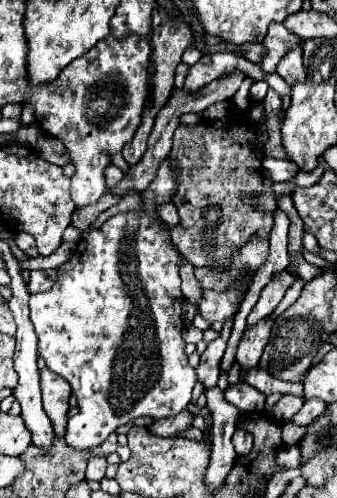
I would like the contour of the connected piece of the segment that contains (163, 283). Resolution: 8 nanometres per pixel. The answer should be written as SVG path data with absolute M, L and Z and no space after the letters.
M166 159L162 161L156 179L152 181L149 187L141 193L144 207L144 213L118 213L114 217L110 217L102 227L90 231L84 239L80 239L74 247L72 257L58 269L58 281L54 283L54 287L50 291L38 293L30 297L30 319L36 327L36 335L38 335L38 353L40 357L44 357L46 367L58 375L62 375L64 379L68 379L74 397L78 399L78 409L80 413L74 415L72 419L68 419L68 431L66 431L66 443L74 449L92 449L102 445L110 433L114 433L120 425L132 423L136 417L152 417L152 419L166 419L166 417L174 417L176 413L184 411L190 403L190 395L196 383L196 373L194 367L190 367L188 363L188 355L184 351L184 337L182 337L182 291L180 291L180 275L178 275L178 267L180 267L180 253L172 247L168 233L164 231L158 215L156 215L156 205L164 203L164 201L172 201L172 193L176 191L174 185L174 177L172 177L172 163Z

